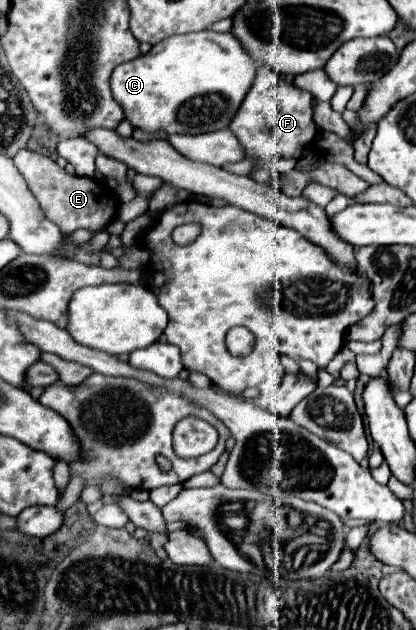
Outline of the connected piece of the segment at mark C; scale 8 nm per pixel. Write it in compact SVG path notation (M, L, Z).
M202 30L202 32L170 36L158 42L156 46L152 46L148 54L140 54L138 58L116 66L110 82L112 82L114 100L124 110L124 120L128 120L136 130L150 132L150 134L164 130L166 134L196 136L196 134L228 128L246 92L250 90L254 74L256 74L256 62L230 32L218 34L218 32Z

